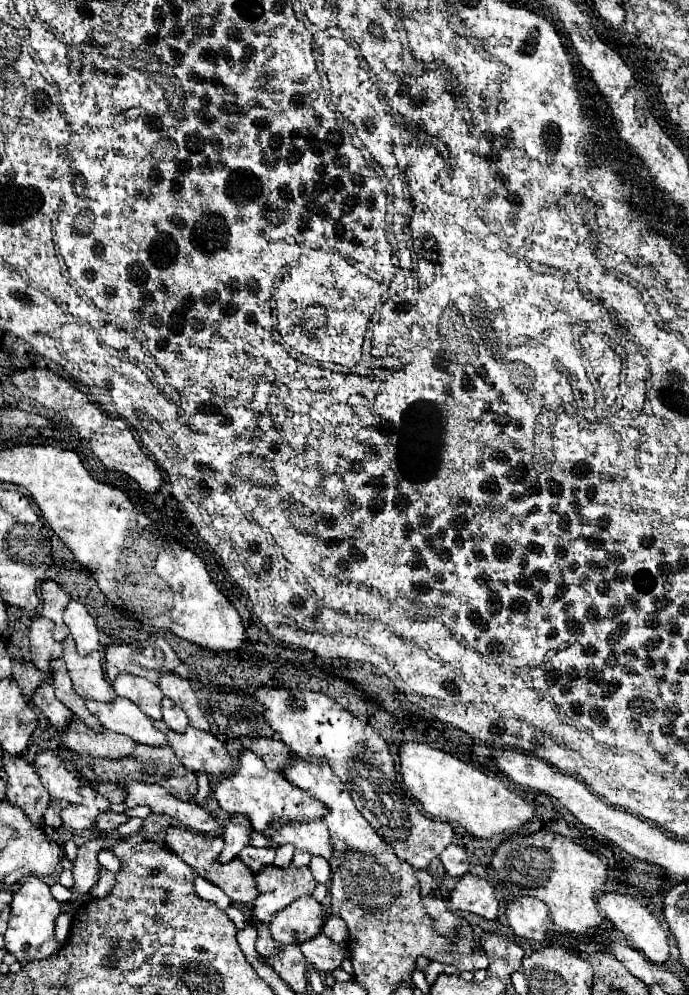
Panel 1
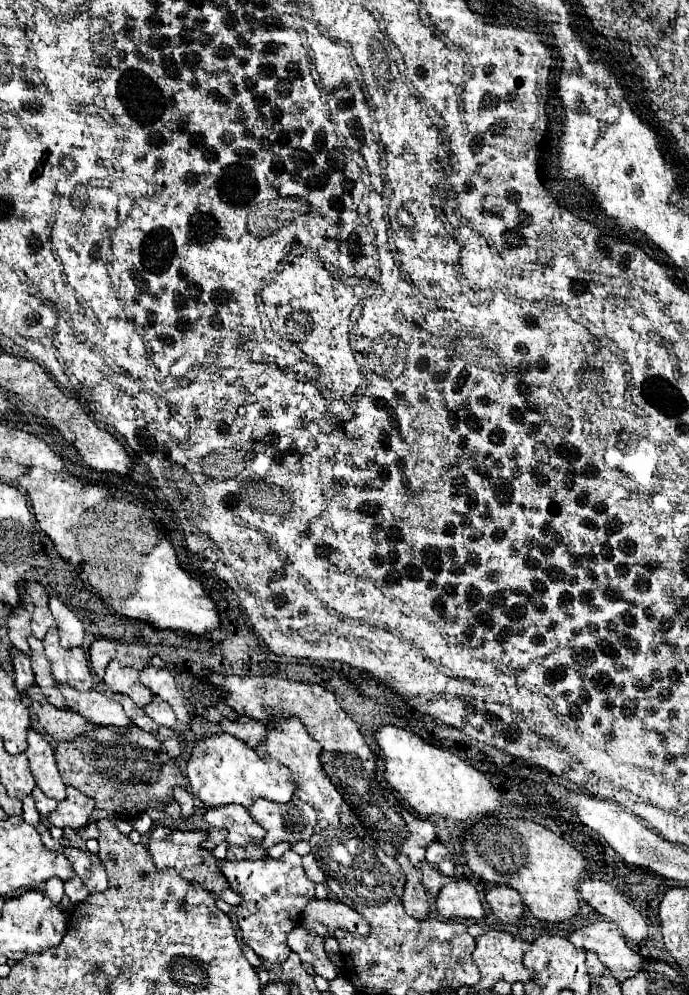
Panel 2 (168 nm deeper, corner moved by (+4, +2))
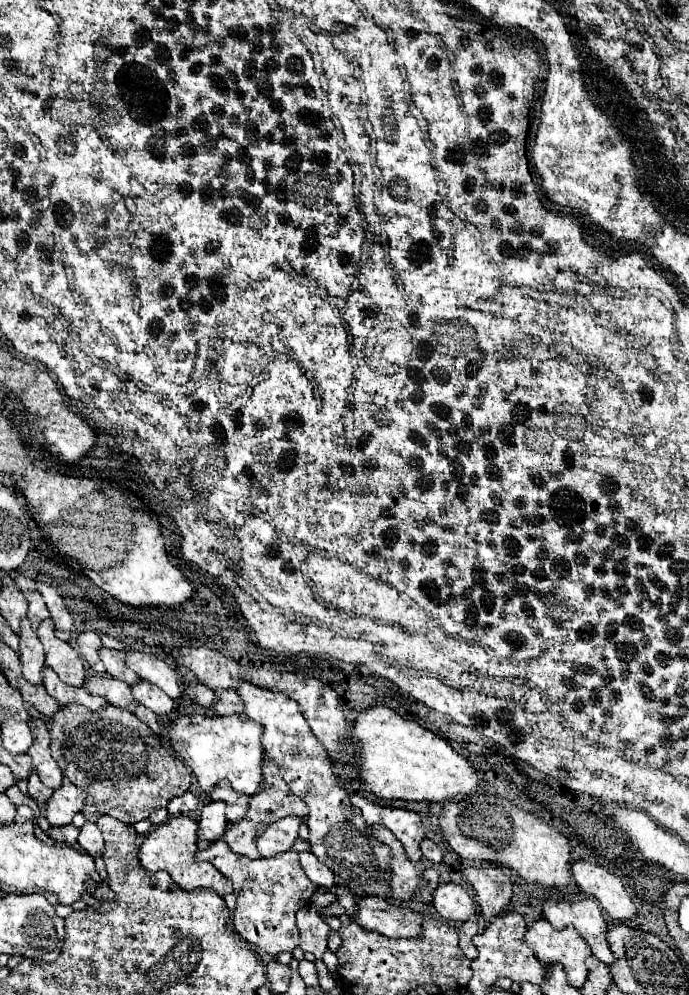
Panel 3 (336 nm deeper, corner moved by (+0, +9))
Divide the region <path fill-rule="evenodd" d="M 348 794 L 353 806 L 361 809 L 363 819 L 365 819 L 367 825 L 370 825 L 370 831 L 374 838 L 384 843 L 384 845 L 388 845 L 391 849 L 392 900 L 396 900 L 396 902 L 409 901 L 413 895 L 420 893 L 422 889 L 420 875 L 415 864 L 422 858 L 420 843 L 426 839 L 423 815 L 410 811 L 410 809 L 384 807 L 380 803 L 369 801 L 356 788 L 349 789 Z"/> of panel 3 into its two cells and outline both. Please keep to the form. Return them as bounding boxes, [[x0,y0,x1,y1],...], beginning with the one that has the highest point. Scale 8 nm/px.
[[348,788,426,864],[370,824,422,901]]

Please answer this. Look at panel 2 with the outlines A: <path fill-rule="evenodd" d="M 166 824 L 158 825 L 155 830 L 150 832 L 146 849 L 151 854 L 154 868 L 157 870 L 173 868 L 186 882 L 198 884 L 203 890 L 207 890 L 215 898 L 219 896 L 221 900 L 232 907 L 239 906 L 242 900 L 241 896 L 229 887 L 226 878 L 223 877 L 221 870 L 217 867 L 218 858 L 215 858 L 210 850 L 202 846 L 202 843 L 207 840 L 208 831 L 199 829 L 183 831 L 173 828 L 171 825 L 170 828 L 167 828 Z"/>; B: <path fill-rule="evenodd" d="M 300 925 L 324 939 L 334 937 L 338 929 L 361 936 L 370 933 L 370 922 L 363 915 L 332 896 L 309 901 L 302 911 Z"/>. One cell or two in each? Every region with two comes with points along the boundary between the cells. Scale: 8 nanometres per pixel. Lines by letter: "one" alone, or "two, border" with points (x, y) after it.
A: one
B: one

